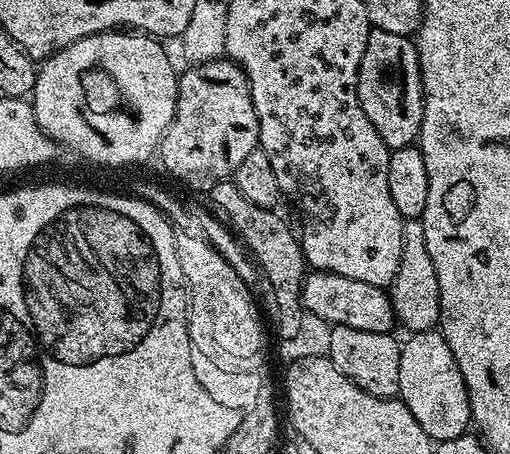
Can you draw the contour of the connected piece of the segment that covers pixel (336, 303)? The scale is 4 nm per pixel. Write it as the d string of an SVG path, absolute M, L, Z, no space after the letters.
M312 271L305 276L304 285L300 288L300 299L305 310L308 309L320 321L329 321L329 326L345 325L358 331L374 331L375 333L392 333L396 324L396 312L392 306L392 298L381 286L374 283L362 283L362 279L346 279L346 275L334 275Z

